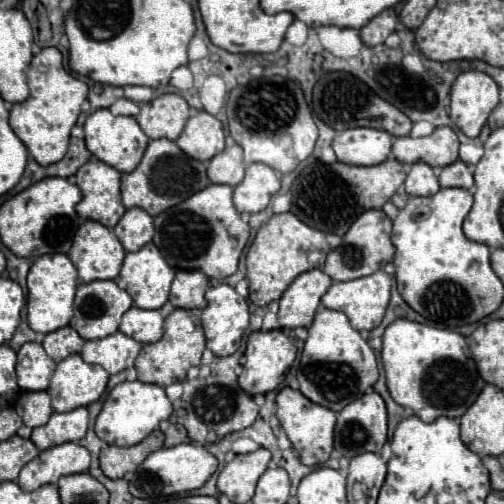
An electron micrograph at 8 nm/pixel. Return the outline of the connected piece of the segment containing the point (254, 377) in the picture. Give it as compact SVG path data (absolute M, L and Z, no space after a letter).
M283 330L251 332L251 336L247 338L245 364L243 364L243 372L239 376L239 386L249 396L267 394L267 392L275 390L275 388L279 388L279 384L283 382L287 370L295 362L295 356L297 356L297 346L291 342L291 338Z

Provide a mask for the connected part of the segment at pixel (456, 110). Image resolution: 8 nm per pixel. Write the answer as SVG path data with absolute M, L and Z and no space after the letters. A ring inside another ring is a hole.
M467 70L453 82L449 116L465 136L475 138L497 104L499 88L495 80L479 70Z

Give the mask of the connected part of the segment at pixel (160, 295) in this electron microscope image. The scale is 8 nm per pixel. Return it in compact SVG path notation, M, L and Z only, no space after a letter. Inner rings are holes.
M149 242L137 252L129 252L117 276L117 286L131 294L135 306L157 310L169 300L169 288L175 270L159 254L159 248Z

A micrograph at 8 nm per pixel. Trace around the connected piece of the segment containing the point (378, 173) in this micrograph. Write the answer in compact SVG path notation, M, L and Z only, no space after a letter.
M389 158L369 168L349 166L341 162L335 162L333 166L317 162L313 166L303 168L301 174L297 176L291 188L293 194L291 212L311 228L343 236L363 210L381 208L403 186L403 182L405 170L403 164L395 158Z

